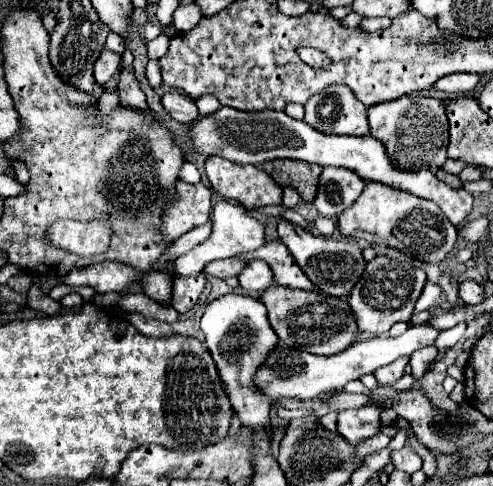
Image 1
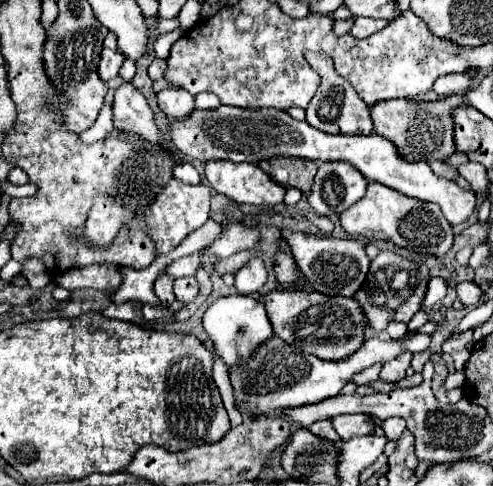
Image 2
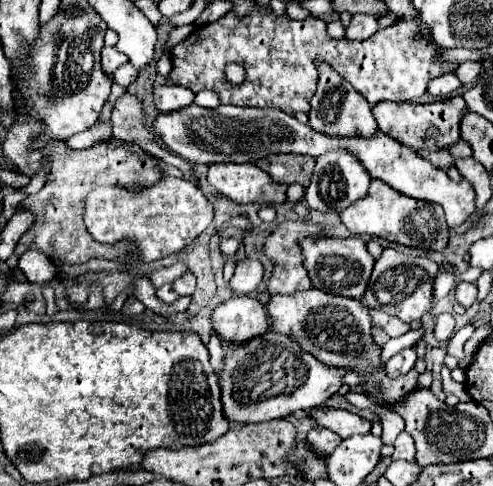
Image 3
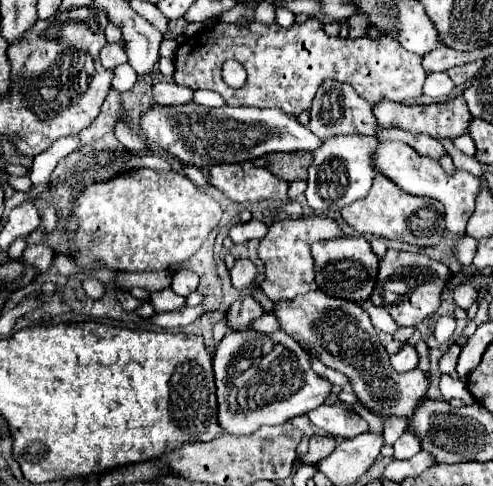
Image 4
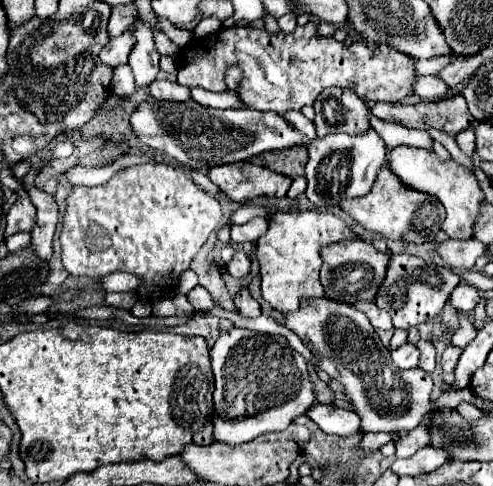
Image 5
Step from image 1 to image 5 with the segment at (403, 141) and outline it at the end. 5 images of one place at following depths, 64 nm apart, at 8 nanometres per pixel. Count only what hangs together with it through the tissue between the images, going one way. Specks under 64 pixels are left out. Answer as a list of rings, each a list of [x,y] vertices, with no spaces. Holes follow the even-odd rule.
[[[462,94],[442,98],[438,102],[422,102],[414,106],[404,104],[372,104],[370,112],[386,122],[396,122],[408,128],[438,128],[448,134],[458,134],[474,124],[472,114],[468,112],[466,100]]]

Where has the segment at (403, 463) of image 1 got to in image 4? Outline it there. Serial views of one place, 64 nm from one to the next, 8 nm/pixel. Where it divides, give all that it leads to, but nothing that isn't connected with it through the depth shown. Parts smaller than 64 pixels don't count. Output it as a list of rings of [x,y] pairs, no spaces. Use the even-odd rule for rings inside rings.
[[[404,432],[396,442],[394,442],[394,458],[396,460],[408,460],[416,452],[420,452],[420,438],[414,436],[412,432]]]

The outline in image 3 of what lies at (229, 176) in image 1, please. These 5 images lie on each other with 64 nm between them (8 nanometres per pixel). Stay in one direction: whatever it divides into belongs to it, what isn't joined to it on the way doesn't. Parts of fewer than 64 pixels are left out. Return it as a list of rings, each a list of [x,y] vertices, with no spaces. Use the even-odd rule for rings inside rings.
[[[210,164],[208,182],[238,204],[280,204],[288,188],[254,164]]]

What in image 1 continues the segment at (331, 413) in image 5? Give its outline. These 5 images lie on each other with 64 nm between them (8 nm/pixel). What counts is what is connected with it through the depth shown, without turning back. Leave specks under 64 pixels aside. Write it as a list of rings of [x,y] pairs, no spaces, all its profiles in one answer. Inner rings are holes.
[[[374,406],[338,414],[338,434],[350,444],[376,436],[380,430],[380,410]]]

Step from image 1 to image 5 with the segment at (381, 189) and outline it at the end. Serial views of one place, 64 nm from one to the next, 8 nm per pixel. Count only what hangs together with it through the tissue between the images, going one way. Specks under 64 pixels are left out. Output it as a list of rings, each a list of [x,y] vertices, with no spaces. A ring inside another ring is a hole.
[[[388,164],[382,166],[372,190],[366,196],[360,198],[352,198],[352,200],[344,200],[340,204],[340,208],[350,214],[360,226],[378,232],[386,238],[394,238],[394,240],[406,240],[406,242],[432,242],[434,236],[440,232],[440,224],[444,222],[444,206],[430,194],[418,192],[410,186],[406,186],[404,182],[400,182],[400,178],[390,170]]]

